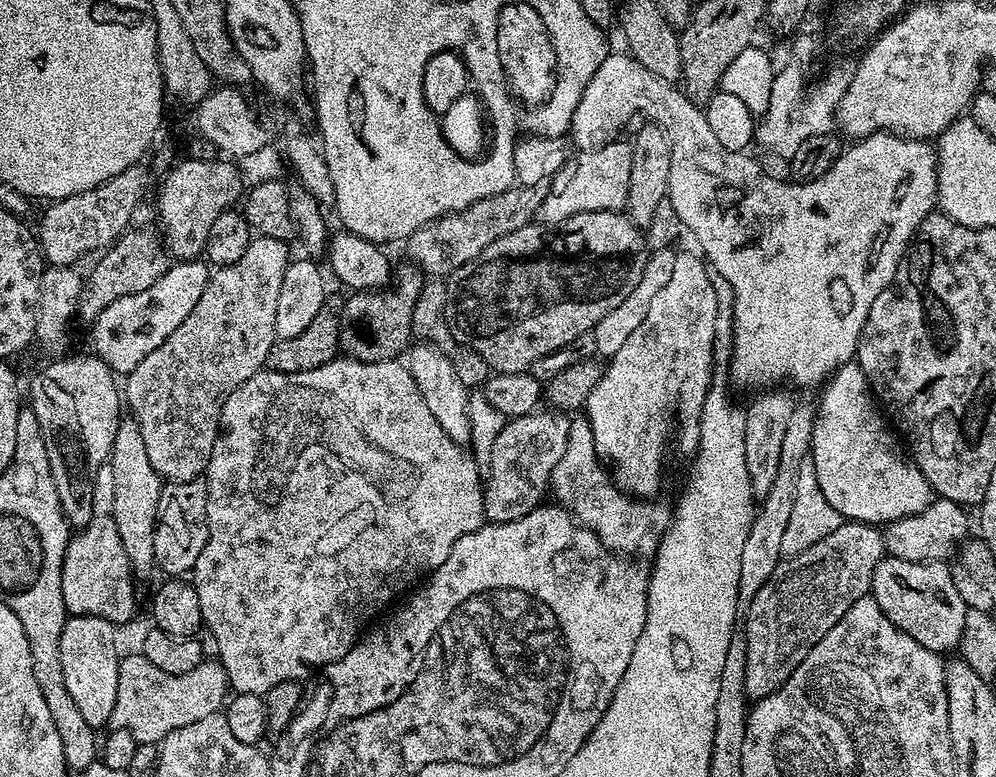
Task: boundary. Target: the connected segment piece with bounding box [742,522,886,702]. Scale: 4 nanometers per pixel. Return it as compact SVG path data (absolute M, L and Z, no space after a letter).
M841 522L834 534L826 534L810 550L781 559L742 616L746 642L744 694L749 701L766 698L781 688L826 630L831 630L858 598L871 593L872 571L885 555L879 527Z

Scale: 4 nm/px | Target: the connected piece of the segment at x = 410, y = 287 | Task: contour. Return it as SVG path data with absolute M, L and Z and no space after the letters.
M411 262L397 267L392 292L384 290L356 290L348 301L340 304L340 352L349 360L382 362L395 360L409 347L413 339L412 319L414 302L425 282L425 275Z

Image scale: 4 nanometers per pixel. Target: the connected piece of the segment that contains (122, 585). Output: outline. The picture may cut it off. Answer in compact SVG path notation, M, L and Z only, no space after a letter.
M93 515L92 521L69 539L68 549L64 555L64 561L62 562L62 598L66 602L66 610L74 616L101 616L110 621L112 625L121 626L120 624L126 623L136 612L136 588L132 585L132 579L134 579L134 573L126 558L126 550L122 550L122 538L118 538L118 526L114 526L111 516Z

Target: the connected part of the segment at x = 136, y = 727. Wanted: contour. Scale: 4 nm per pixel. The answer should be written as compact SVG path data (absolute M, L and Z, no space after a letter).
M143 654L125 655L118 666L118 698L110 724L113 729L128 730L137 744L159 745L178 726L190 726L190 722L217 715L229 696L228 675L215 659L205 659L187 674L166 674Z

